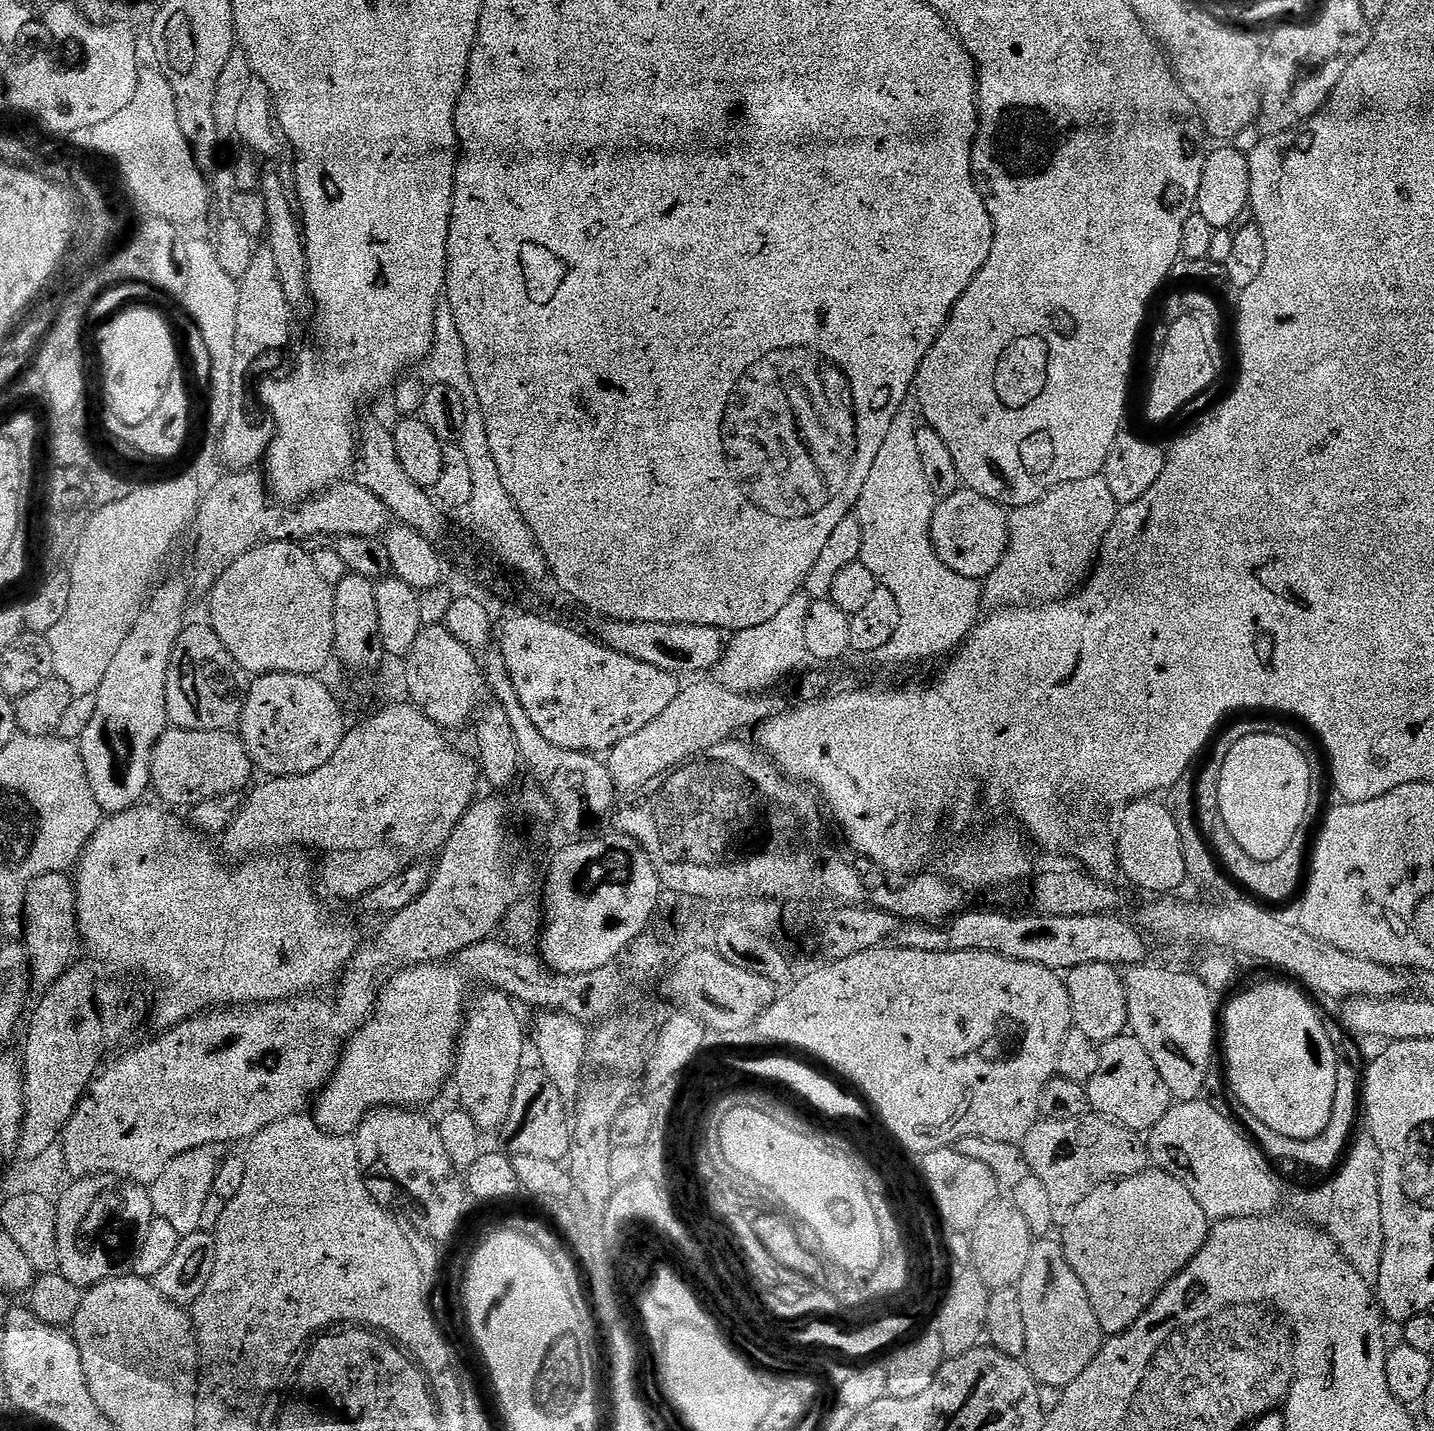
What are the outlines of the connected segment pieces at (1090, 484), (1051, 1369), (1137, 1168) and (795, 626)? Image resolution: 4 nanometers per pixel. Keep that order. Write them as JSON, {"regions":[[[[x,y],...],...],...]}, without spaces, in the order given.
{"regions":[[[[1103,475],[1066,482],[1038,502],[1015,509],[1008,518],[1006,554],[998,562],[998,570],[983,581],[983,603],[995,610],[1068,599],[1087,581],[1117,511],[1116,499]]],[[[1040,1238],[1033,1243],[1030,1262],[1026,1262],[1018,1287],[1022,1314],[1026,1314],[1027,1366],[1041,1385],[1065,1389],[1100,1354],[1102,1333],[1082,1278],[1074,1274],[1063,1243],[1052,1239]]],[[[1099,1114],[1066,1118],[1065,1120],[1041,1118],[1025,1134],[1022,1147],[1029,1173],[1042,1178],[1042,1183],[1046,1185],[1046,1190],[1050,1194],[1050,1202],[1054,1202],[1057,1210],[1064,1210],[1064,1208],[1075,1210],[1098,1186],[1111,1184],[1113,1180],[1125,1180],[1127,1176],[1145,1171],[1150,1164],[1148,1146],[1141,1133]]],[[[799,592],[769,622],[735,633],[725,647],[723,658],[712,671],[713,681],[740,695],[757,695],[773,689],[770,687],[800,669],[809,659],[806,620],[811,605],[811,597]]]]}

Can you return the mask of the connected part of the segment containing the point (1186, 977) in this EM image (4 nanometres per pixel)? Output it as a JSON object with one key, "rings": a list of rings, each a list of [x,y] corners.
{"rings":[[[1132,966],[1126,972],[1126,987],[1128,989],[1128,1022],[1130,1025],[1131,1035],[1138,1037],[1146,1046],[1146,1050],[1150,1054],[1150,1058],[1154,1058],[1154,1066],[1158,1066],[1158,1074],[1162,1074],[1162,1078],[1166,1082],[1166,1086],[1172,1091],[1173,1097],[1176,1098],[1196,1098],[1201,1095],[1200,1092],[1204,1088],[1204,1083],[1208,1080],[1208,1075],[1212,1072],[1212,1055],[1218,1052],[1218,1008],[1216,1012],[1216,1004],[1212,989],[1204,985],[1203,980],[1199,976],[1188,972],[1171,972],[1168,968],[1144,968],[1145,966]]]}

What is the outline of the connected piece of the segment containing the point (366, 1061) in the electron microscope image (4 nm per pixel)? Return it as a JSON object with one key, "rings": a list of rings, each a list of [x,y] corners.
{"rings":[[[447,963],[439,964],[417,964],[415,968],[400,970],[395,973],[381,987],[380,995],[376,997],[376,1011],[372,1014],[372,1019],[365,1022],[363,1028],[348,1041],[343,1056],[340,1057],[340,1064],[336,1068],[336,1072],[332,1075],[331,1082],[324,1087],[324,1091],[320,1093],[315,1101],[314,1119],[325,1132],[334,1132],[337,1134],[352,1134],[359,1129],[361,1122],[375,1112],[377,1108],[387,1108],[389,1106],[424,1106],[427,1100],[432,1100],[440,1092],[440,1087],[444,1083],[449,1083],[450,1077],[454,1072],[454,1065],[458,1057],[458,1041],[460,1040],[463,1030],[464,1021],[466,1019],[466,1000],[464,1004],[464,983],[465,977],[461,975],[455,967],[449,966]]]}

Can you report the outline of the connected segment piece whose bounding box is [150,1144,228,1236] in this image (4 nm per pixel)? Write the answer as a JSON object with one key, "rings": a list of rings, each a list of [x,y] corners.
{"rings":[[[212,1144],[187,1151],[186,1154],[179,1155],[151,1185],[153,1209],[173,1222],[175,1229],[182,1236],[199,1231],[202,1209],[208,1197],[213,1195],[217,1170],[227,1154],[227,1147],[223,1144]]]}

